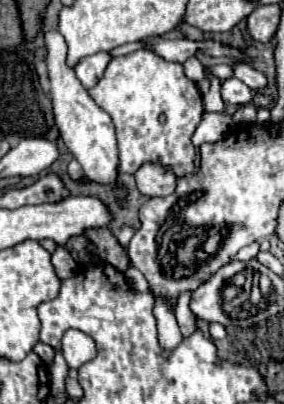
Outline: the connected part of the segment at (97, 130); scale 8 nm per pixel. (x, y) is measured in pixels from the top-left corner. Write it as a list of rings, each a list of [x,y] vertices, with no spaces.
[[[46,31],[44,33],[44,47],[48,51],[46,55],[46,69],[50,79],[50,99],[54,109],[56,127],[60,131],[60,137],[68,151],[78,159],[82,165],[84,175],[90,181],[108,185],[116,181],[116,167],[118,167],[118,149],[116,149],[116,133],[114,123],[110,115],[100,109],[90,93],[84,89],[84,85],[78,81],[74,69],[66,65],[66,41],[58,31]]]

